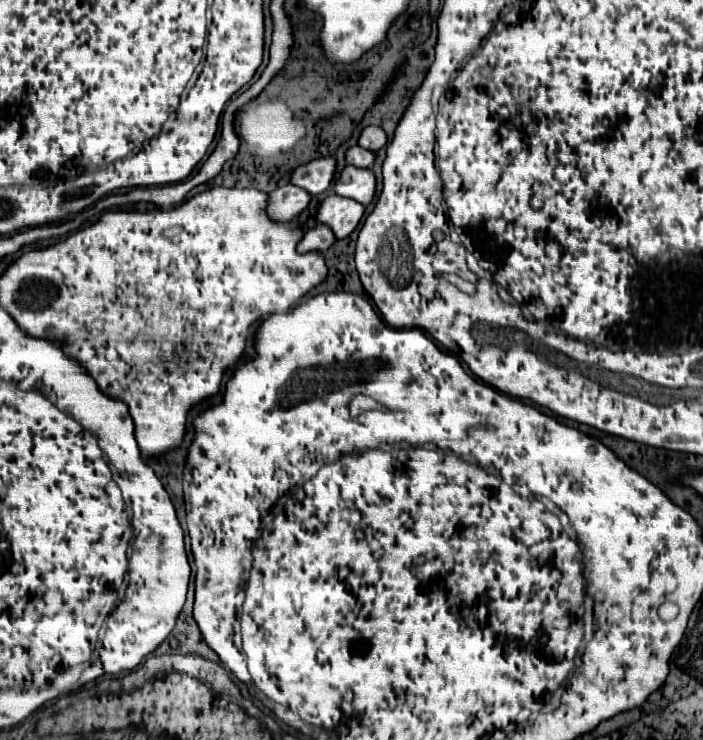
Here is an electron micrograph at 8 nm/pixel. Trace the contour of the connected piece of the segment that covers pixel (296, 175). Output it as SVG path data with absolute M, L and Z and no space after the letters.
M325 157L325 159L313 159L311 163L297 167L291 173L289 183L305 189L309 195L319 195L325 189L329 189L333 177L335 177L335 159Z

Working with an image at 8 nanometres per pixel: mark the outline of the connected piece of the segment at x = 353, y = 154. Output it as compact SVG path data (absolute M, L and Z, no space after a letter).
M355 145L355 147L349 147L349 149L345 151L345 161L347 161L349 165L361 167L361 169L367 169L367 167L371 167L371 165L373 165L373 159L375 159L375 155L373 155L371 151L365 151L365 149L361 149L359 145Z

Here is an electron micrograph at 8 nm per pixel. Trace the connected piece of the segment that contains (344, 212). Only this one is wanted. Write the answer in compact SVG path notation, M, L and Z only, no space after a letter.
M329 195L317 209L317 223L327 225L337 239L345 239L353 233L359 219L363 217L365 207L357 205L357 201L349 201L345 197Z

